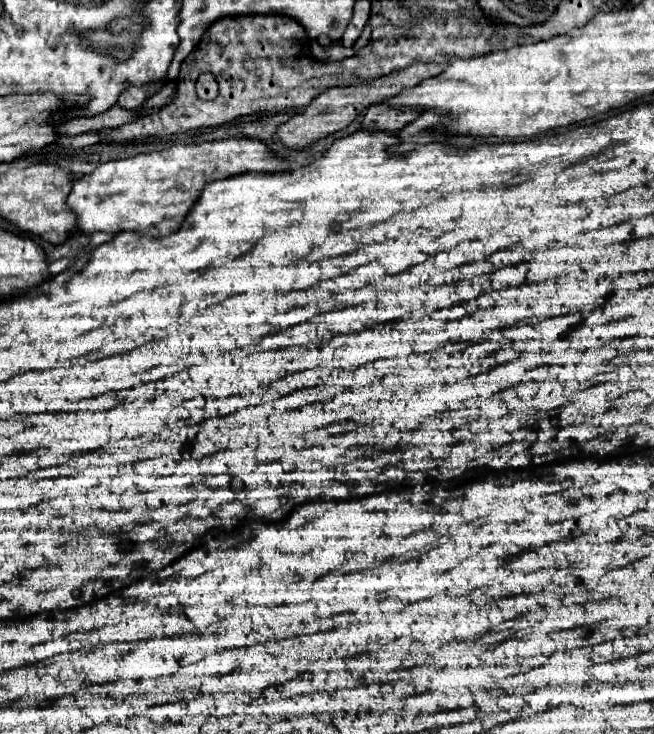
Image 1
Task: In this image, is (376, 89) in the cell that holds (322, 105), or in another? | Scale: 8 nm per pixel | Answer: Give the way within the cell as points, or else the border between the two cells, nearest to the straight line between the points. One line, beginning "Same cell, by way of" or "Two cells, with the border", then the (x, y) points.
Same cell, by way of (349, 100)

